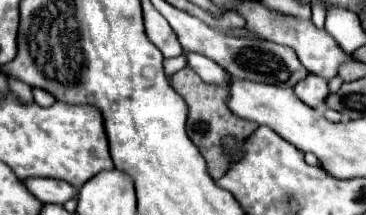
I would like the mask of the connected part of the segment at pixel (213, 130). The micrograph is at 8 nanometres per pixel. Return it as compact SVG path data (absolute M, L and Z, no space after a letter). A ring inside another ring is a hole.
M182 68L180 72L176 72L172 78L170 78L170 84L172 88L178 90L178 94L186 100L188 108L190 108L190 116L188 116L188 136L190 140L198 146L198 150L202 152L206 164L208 164L208 172L214 180L222 178L224 172L228 170L230 166L230 158L226 156L224 152L224 146L222 146L222 136L226 134L232 134L240 140L248 138L256 128L258 124L256 122L250 122L250 120L244 120L244 118L238 118L234 116L228 106L224 106L224 98L228 94L226 86L212 86L212 84L206 84L202 82L202 78L196 76L194 70L190 68ZM216 152L218 152L218 158L216 158Z

